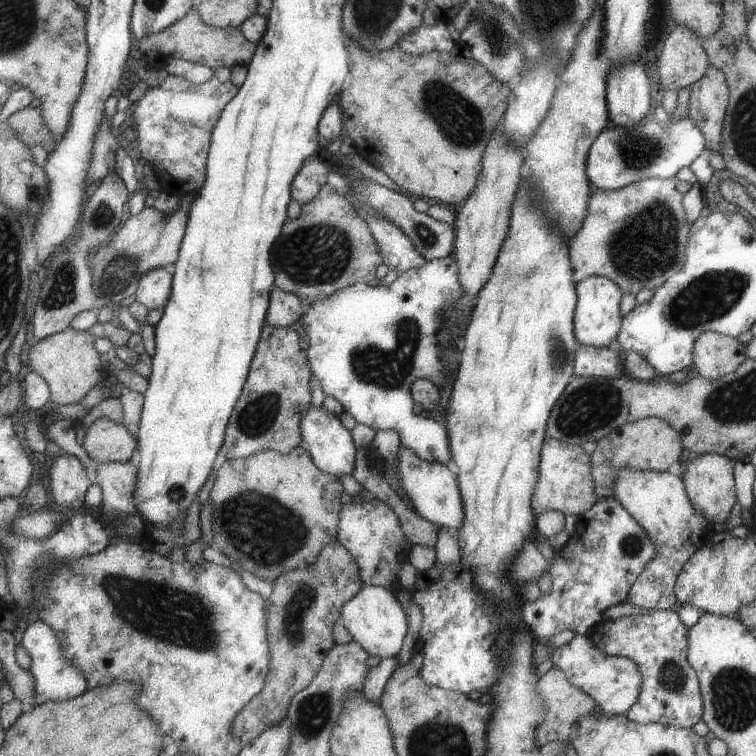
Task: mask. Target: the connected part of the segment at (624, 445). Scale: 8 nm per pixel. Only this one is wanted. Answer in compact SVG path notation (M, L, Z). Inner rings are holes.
M645 417L638 421L623 424L611 433L602 435L590 455L591 472L594 482L594 493L598 497L614 496L614 478L618 470L631 467L636 471L661 472L681 460L681 435L663 419Z

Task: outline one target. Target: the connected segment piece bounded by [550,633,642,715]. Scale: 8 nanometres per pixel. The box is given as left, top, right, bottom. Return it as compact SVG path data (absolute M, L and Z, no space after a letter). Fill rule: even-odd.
M575 633L565 644L552 649L550 661L573 686L591 696L606 715L623 715L638 700L642 684L638 666L631 659L603 654L586 635Z

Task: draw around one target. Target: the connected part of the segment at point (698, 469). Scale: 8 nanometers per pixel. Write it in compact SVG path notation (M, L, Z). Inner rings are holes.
M707 453L695 456L690 465L686 466L682 481L690 502L711 524L717 523L717 520L725 520L729 510L737 502L733 488L733 460L723 454Z

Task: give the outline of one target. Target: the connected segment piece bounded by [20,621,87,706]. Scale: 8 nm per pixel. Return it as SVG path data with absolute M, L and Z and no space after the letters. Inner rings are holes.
M43 621L27 625L22 634L20 642L30 656L28 671L34 678L34 702L31 706L43 701L65 701L87 689L85 677L64 658L55 635Z

